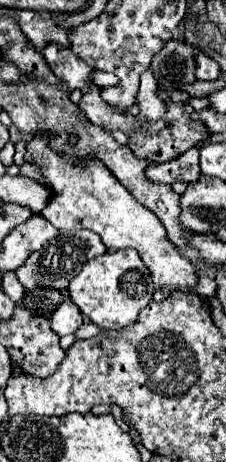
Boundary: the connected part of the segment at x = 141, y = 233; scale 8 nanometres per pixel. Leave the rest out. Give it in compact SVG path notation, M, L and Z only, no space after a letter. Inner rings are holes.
M36 135L28 141L24 159L42 167L44 175L48 177L54 197L52 203L48 203L48 207L44 209L42 217L46 217L60 231L90 229L102 237L108 249L136 249L144 259L146 267L150 269L156 289L168 287L170 291L184 291L196 285L194 265L186 257L182 257L176 247L166 239L166 229L160 225L158 217L144 205L136 203L136 199L128 195L120 181L100 161L88 159L70 163L48 147L44 135Z

